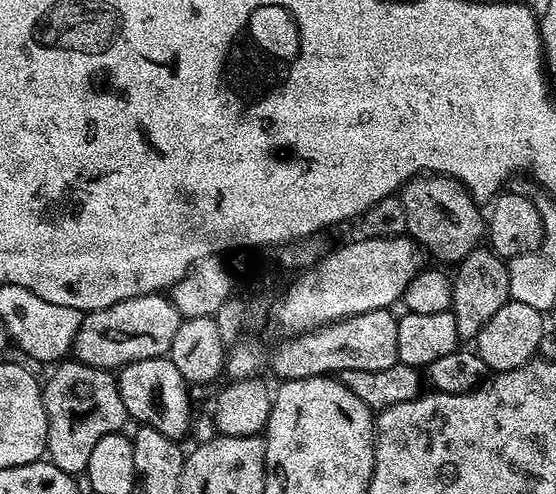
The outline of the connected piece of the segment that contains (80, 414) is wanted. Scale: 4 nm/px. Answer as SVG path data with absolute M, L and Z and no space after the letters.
M75 361L61 362L56 369L42 383L44 408L48 418L46 455L55 467L76 477L79 471L80 474L87 472L94 445L98 445L102 437L120 431L123 423L129 422L130 416L126 405L122 405L120 384L111 370Z

